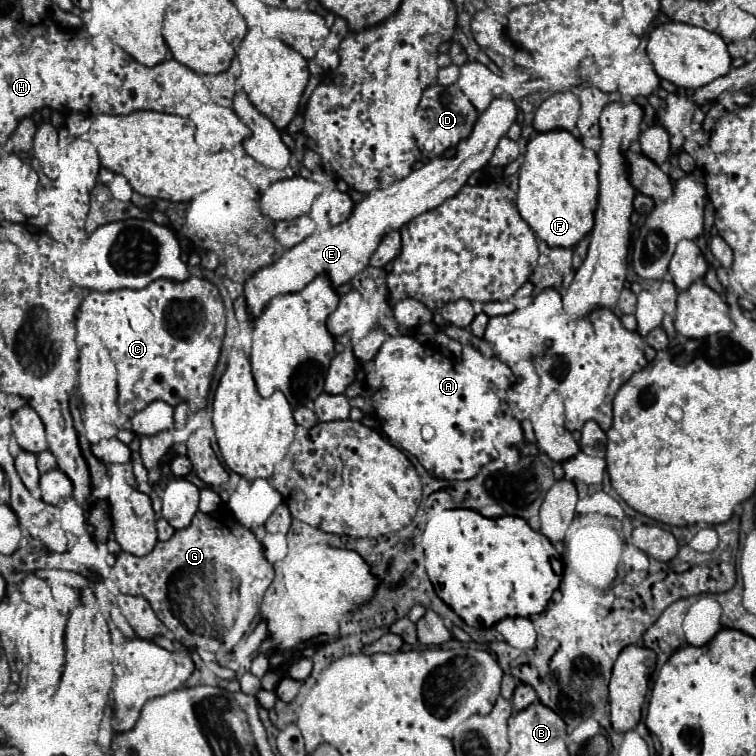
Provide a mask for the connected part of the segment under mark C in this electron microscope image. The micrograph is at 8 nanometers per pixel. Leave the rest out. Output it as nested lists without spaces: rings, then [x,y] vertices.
[[[190,277],[182,283],[158,279],[152,281],[146,289],[138,291],[132,289],[118,289],[108,293],[92,291],[82,301],[77,325],[81,325],[78,327],[78,332],[83,332],[77,333],[76,338],[79,355],[80,349],[86,345],[102,343],[108,347],[112,361],[116,363],[118,369],[118,407],[122,415],[132,417],[154,401],[164,401],[172,407],[178,405],[180,401],[186,401],[192,413],[204,407],[210,389],[210,377],[220,357],[226,327],[226,315],[220,293],[210,281],[198,277]]]

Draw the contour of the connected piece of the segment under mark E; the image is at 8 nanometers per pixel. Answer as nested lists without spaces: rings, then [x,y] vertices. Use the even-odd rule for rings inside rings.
[[[494,99],[490,107],[480,115],[472,135],[458,145],[458,153],[454,159],[442,159],[434,157],[420,169],[412,171],[406,179],[394,181],[392,185],[384,189],[372,191],[364,201],[360,201],[352,213],[352,217],[336,227],[330,227],[326,231],[316,231],[314,235],[306,237],[302,243],[288,249],[276,263],[258,269],[250,279],[244,283],[244,299],[246,299],[246,311],[250,315],[250,325],[246,331],[252,331],[252,321],[256,321],[266,305],[284,293],[298,293],[302,291],[312,279],[318,275],[328,275],[332,281],[332,287],[340,287],[344,283],[350,283],[360,271],[368,267],[368,261],[372,253],[376,251],[382,237],[394,229],[400,229],[414,217],[436,209],[446,199],[454,197],[466,179],[482,169],[488,159],[492,157],[498,141],[508,133],[510,125],[516,121],[516,105],[510,99]]]

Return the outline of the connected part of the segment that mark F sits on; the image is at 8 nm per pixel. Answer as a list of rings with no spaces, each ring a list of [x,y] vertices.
[[[568,131],[536,133],[530,139],[518,175],[516,205],[520,217],[548,247],[574,249],[592,231],[598,205],[598,167],[596,153],[582,147]]]

